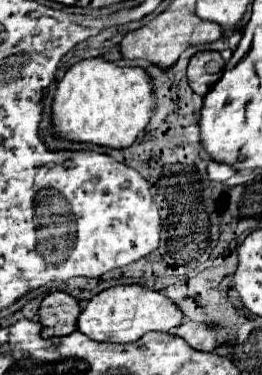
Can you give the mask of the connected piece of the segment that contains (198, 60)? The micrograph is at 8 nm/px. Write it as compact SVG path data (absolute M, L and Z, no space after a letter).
M200 51L188 63L188 83L194 93L206 95L222 77L224 59L218 51Z

